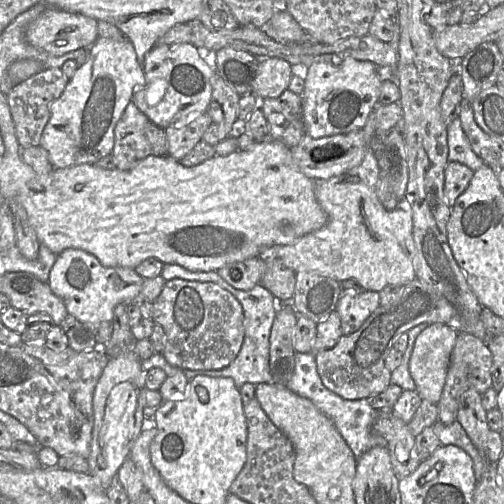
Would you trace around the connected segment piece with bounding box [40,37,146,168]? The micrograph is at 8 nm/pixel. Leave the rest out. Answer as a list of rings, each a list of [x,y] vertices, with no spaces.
[[[98,37],[92,44],[89,58],[69,79],[62,95],[51,105],[51,114],[40,139],[54,168],[68,168],[81,164],[93,164],[111,154],[114,146],[114,130],[136,90],[145,85],[144,67],[139,63],[132,42]]]

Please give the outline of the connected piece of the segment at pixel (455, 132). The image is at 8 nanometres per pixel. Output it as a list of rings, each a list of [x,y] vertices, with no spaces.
[[[459,117],[447,126],[448,160],[459,162],[473,171],[485,166],[485,162],[472,150],[471,145],[463,131]]]

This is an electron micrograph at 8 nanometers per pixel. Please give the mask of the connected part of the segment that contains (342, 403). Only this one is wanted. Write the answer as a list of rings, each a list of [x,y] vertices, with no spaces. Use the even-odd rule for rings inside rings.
[[[295,352],[294,361],[294,372],[286,387],[295,394],[309,399],[319,411],[333,421],[356,460],[373,447],[387,447],[387,441],[372,431],[372,425],[379,411],[373,408],[367,399],[347,400],[327,389],[318,374],[314,354]]]

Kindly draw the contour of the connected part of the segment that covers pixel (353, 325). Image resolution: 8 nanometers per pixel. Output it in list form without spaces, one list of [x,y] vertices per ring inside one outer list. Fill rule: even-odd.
[[[376,291],[342,294],[335,310],[340,316],[343,335],[356,332],[379,306],[380,297]]]

